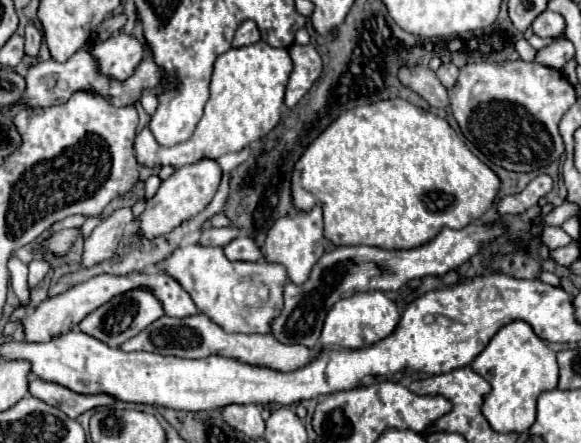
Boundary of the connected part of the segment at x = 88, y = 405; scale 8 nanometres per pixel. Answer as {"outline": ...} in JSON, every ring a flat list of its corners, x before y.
{"outline":[[36,375,30,377,30,393,58,409,62,409,68,417,76,419,80,413,90,411,94,407,100,405,112,405,116,403,116,399,112,395,106,393,98,393,98,395,78,395,74,391,70,391,68,387,62,387,58,383,50,383,44,379,38,379]]}

